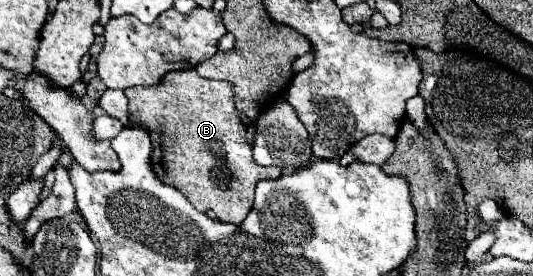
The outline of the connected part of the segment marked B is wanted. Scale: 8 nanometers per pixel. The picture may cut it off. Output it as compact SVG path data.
M175 70L167 72L155 86L133 86L125 90L129 98L129 120L137 122L139 128L147 132L153 144L151 166L157 178L179 192L201 212L213 210L217 220L231 222L239 226L251 210L255 184L265 178L279 178L281 168L259 166L253 160L253 140L255 124L235 108L233 84L201 78L195 70Z

